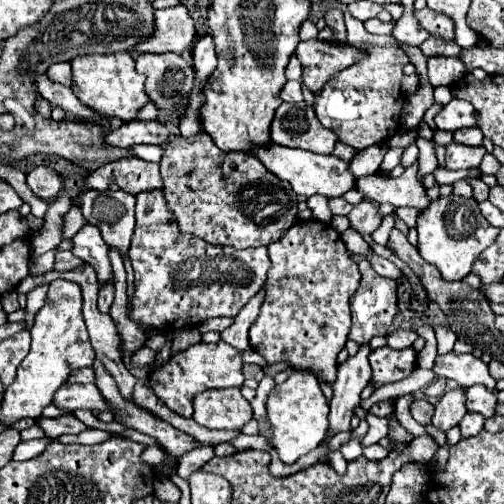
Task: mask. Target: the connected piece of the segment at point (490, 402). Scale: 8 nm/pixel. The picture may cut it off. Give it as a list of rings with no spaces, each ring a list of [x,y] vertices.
[[[472,385],[466,389],[466,409],[470,413],[480,413],[486,419],[494,415],[496,395],[488,391],[484,385]]]

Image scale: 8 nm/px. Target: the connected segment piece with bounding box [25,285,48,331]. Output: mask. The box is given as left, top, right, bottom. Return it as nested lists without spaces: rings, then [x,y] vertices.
[[[38,285],[34,287],[30,293],[28,293],[28,305],[26,305],[26,311],[28,311],[28,319],[26,319],[25,330],[30,331],[34,323],[34,315],[36,311],[44,305],[44,299],[46,299],[46,291],[48,291],[48,285]]]

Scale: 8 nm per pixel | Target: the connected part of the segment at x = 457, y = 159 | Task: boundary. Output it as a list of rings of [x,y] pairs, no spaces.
[[[460,143],[446,145],[446,169],[476,169],[484,157],[486,149],[480,147],[464,147]]]

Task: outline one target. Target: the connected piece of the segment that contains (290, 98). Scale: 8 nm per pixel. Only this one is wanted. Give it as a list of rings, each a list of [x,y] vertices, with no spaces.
[[[286,81],[286,85],[280,91],[282,101],[288,101],[288,103],[302,101],[302,89],[300,89],[300,85],[302,85],[300,81]]]

